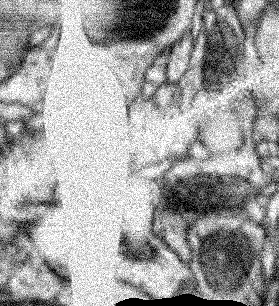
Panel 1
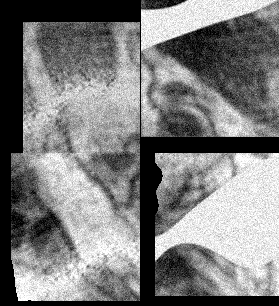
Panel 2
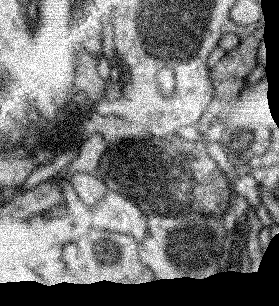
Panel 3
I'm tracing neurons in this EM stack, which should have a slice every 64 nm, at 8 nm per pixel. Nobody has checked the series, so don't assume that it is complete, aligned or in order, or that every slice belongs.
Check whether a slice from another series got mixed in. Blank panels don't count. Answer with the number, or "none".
none

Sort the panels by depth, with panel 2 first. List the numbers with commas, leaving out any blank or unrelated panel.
2, 3, 1

